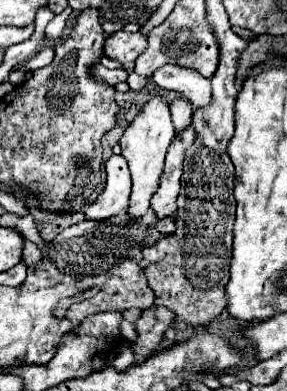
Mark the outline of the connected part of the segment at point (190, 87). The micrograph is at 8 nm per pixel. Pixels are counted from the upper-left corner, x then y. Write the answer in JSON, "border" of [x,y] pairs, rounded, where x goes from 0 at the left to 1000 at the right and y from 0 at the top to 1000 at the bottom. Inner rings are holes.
{"border":[[[568,166],[533,187],[533,212],[582,233],[617,233],[645,243],[679,274],[714,274],[735,263],[728,202],[679,192],[679,182],[645,182],[638,171]]]}

